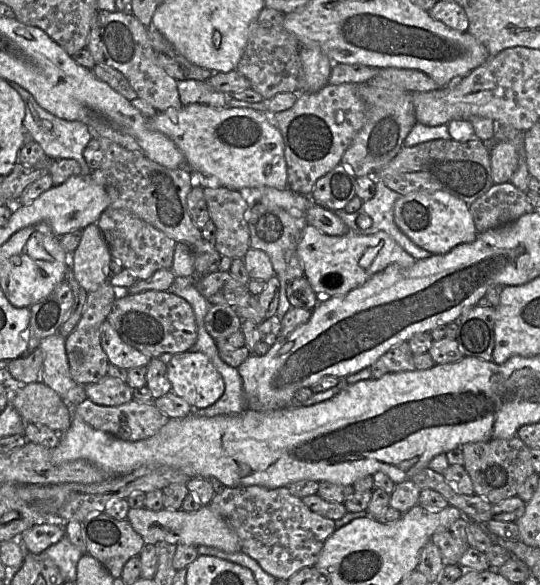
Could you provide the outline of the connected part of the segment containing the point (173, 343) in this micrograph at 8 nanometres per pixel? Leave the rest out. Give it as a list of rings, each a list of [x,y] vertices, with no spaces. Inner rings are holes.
[[[146,291],[117,299],[108,321],[122,340],[151,358],[189,351],[197,340],[197,325],[191,305],[171,291]]]

